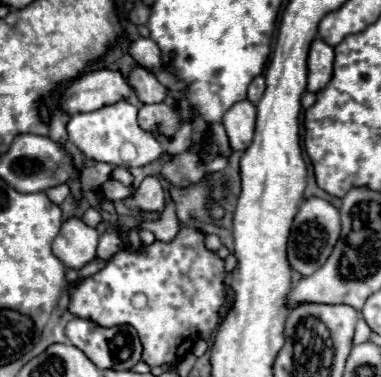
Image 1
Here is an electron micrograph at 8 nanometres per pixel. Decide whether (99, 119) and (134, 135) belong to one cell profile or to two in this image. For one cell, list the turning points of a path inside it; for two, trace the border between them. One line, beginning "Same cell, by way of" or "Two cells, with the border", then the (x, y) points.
Same cell, by way of (101, 113)

